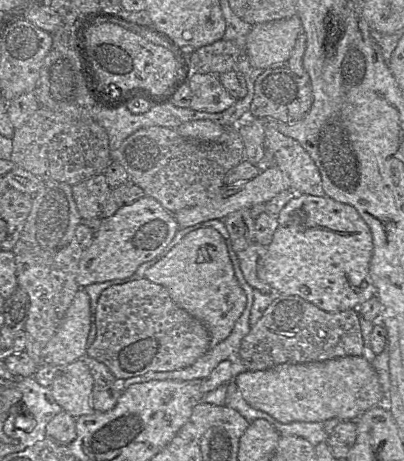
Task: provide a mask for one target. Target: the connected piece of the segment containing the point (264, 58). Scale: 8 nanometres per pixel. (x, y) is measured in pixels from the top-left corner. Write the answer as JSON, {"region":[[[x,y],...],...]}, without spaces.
{"region":[[[299,16],[273,20],[266,23],[253,24],[246,38],[246,54],[250,64],[255,68],[266,69],[289,58],[297,36],[302,33]]]}

